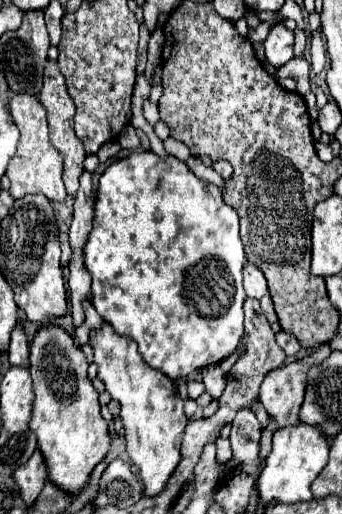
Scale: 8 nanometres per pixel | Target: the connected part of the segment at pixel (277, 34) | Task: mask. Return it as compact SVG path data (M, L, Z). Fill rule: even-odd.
M282 22L274 24L268 38L264 40L264 50L266 50L266 60L278 68L282 64L286 64L294 54L292 54L292 46L294 46L294 32L288 30Z

